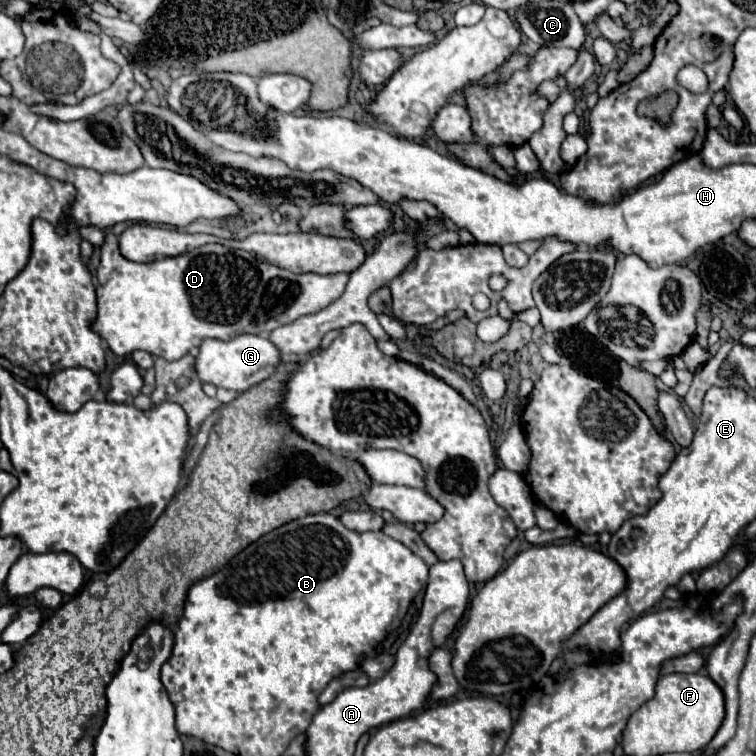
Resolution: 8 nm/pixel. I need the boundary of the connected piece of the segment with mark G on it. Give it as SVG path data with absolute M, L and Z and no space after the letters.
M242 334L228 342L224 340L204 340L200 346L200 354L196 358L196 372L202 382L214 384L218 388L244 392L262 380L270 378L276 372L276 366L282 362L280 350L260 334Z

